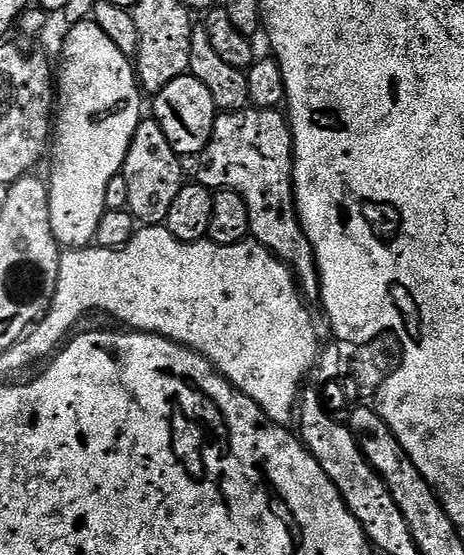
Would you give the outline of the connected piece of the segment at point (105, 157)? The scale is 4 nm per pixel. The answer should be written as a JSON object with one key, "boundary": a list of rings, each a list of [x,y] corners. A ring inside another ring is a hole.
{"boundary":[[[92,20],[74,23],[67,30],[55,71],[57,96],[53,106],[53,144],[49,149],[51,178],[45,181],[51,236],[64,250],[86,249],[94,242],[97,223],[101,223],[101,215],[108,210],[109,179],[120,176],[131,139],[145,117],[145,97],[132,60]]]}

